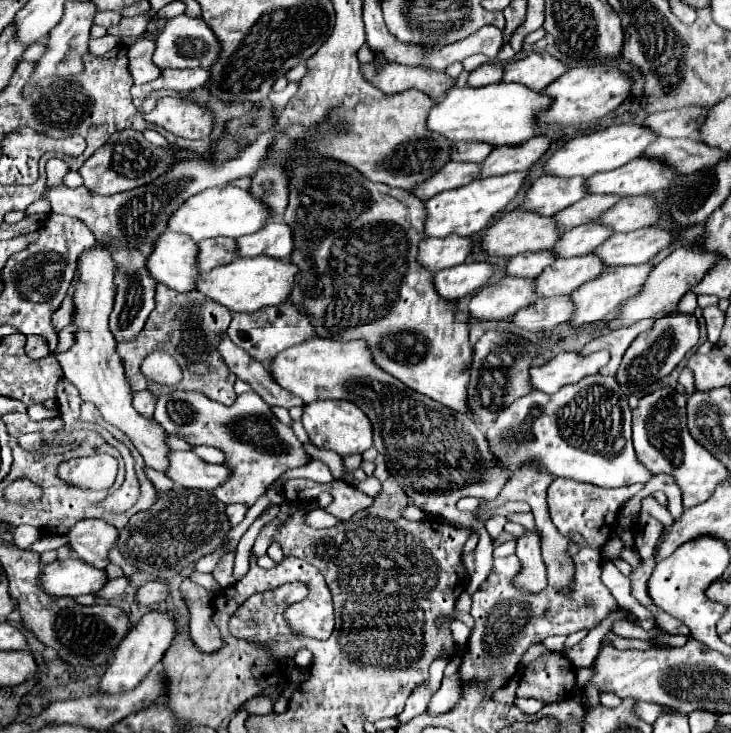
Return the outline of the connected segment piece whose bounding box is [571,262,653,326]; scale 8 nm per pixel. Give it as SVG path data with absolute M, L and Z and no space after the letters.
M651 262L645 264L637 264L637 266L609 266L603 270L601 276L597 276L597 280L591 280L589 284L583 284L581 288L577 288L577 292L571 294L573 302L577 304L577 312L571 320L573 326L581 326L581 324L589 324L589 322L597 322L597 320L605 320L605 316L619 308L625 300L637 296L649 276L649 272L653 270Z

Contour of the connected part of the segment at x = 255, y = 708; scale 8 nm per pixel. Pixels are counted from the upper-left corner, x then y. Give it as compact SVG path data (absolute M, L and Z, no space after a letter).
M255 696L251 700L247 700L241 708L245 708L249 714L269 714L273 712L273 704L277 702L277 698L269 698L269 696Z

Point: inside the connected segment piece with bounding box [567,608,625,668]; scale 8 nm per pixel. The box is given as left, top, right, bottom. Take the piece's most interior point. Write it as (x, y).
(582, 655)

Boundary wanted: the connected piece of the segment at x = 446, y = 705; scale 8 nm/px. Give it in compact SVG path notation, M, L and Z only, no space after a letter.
M459 672L445 676L441 688L433 694L433 698L427 704L427 714L437 716L437 714L451 712L457 706L461 694L463 694L463 678L459 676Z

